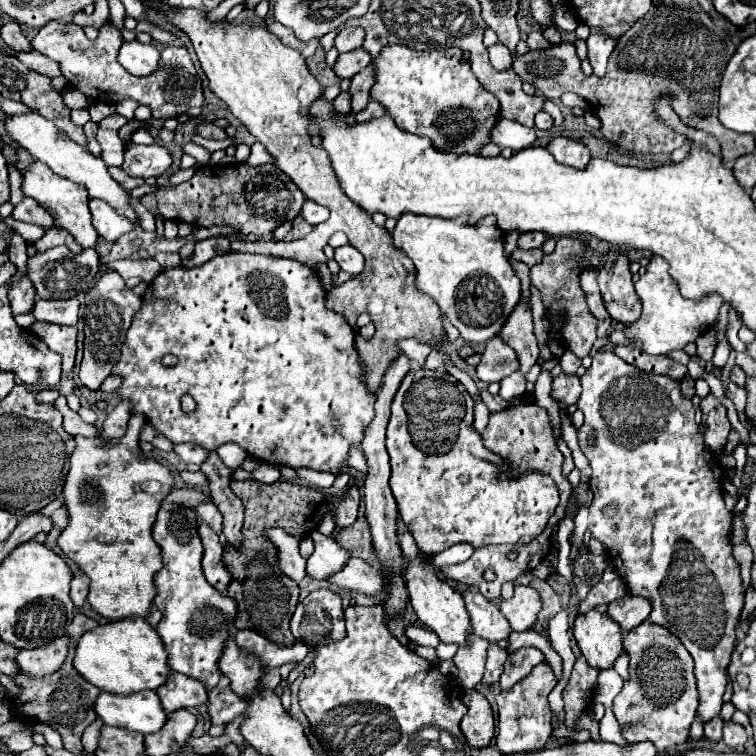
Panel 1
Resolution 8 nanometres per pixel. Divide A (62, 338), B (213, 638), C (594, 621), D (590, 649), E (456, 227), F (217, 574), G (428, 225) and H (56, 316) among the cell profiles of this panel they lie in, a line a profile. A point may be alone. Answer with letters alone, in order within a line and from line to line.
A
B
C D
E G
F
H

